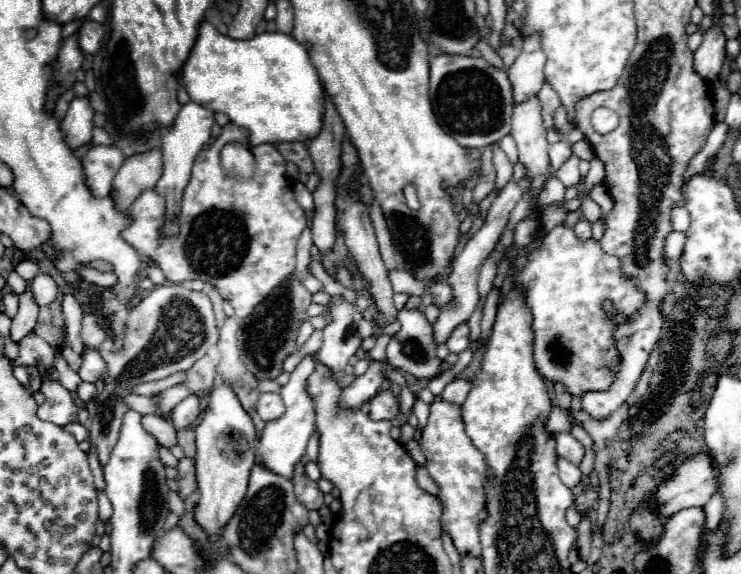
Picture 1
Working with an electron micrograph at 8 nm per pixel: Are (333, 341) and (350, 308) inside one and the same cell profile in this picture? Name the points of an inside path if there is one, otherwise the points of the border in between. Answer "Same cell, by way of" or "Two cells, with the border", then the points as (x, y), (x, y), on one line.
Same cell, by way of (340, 325)

